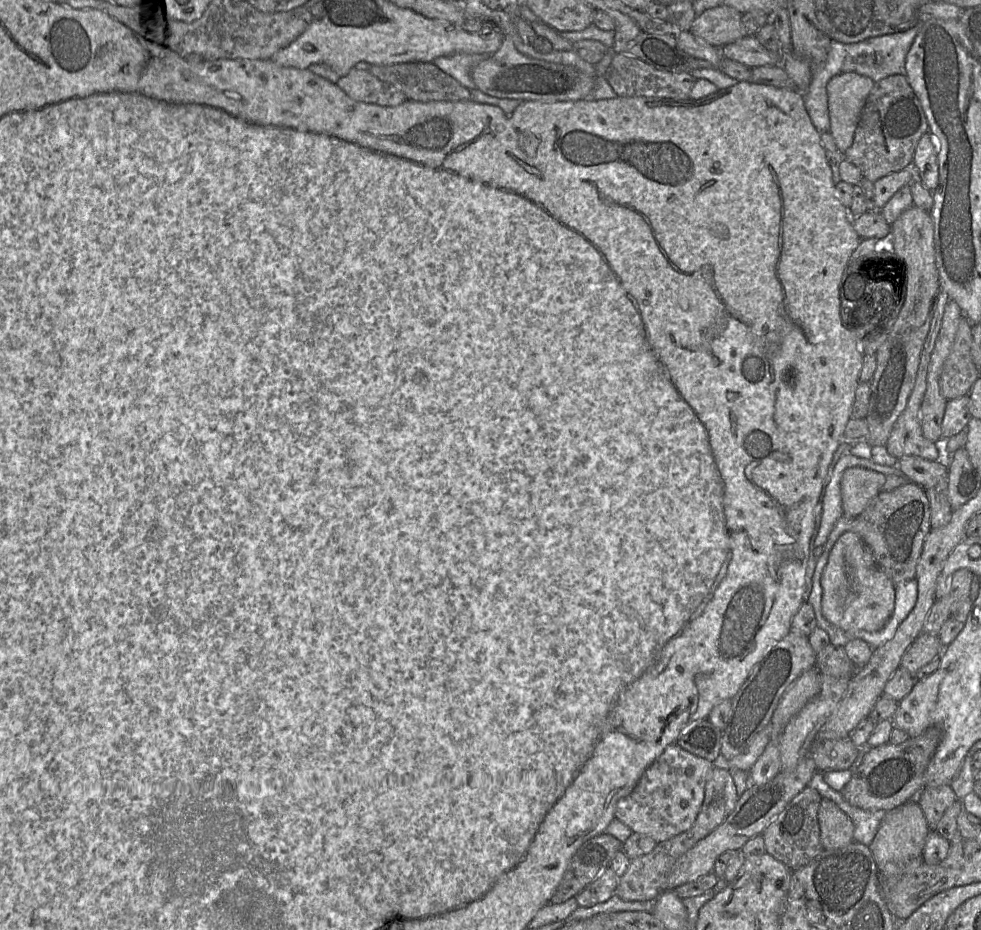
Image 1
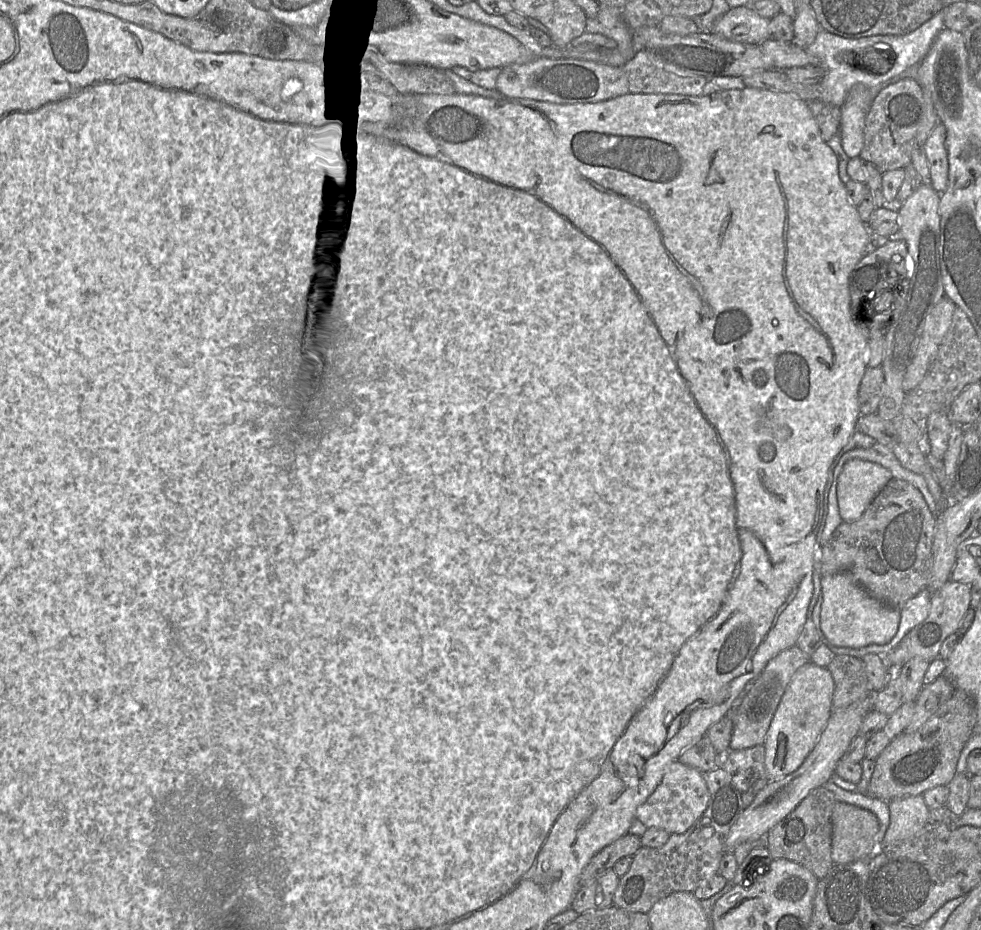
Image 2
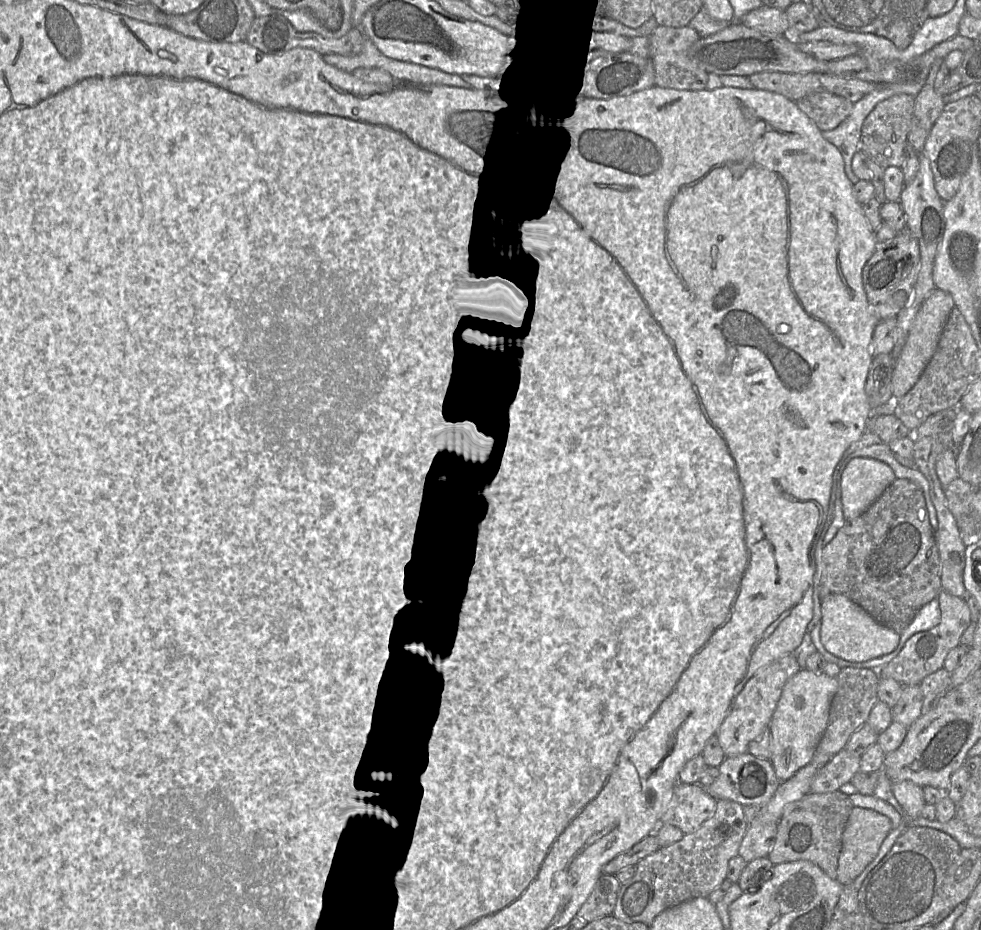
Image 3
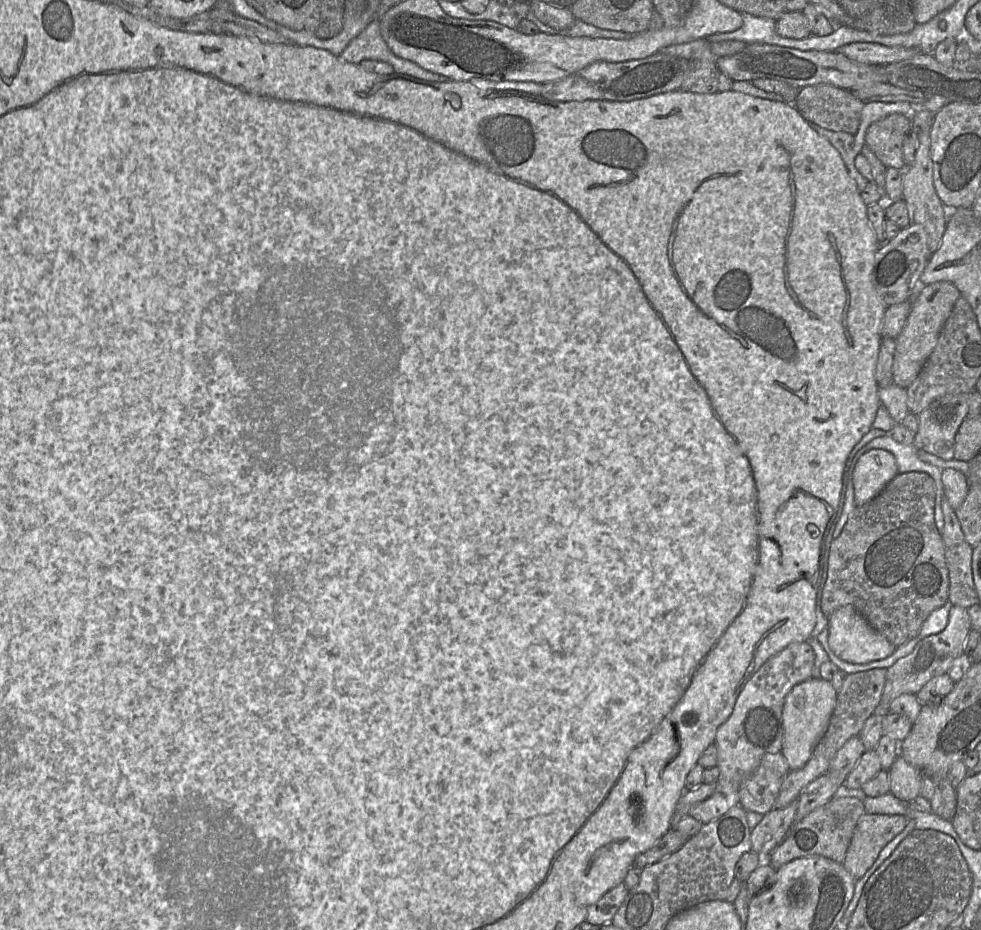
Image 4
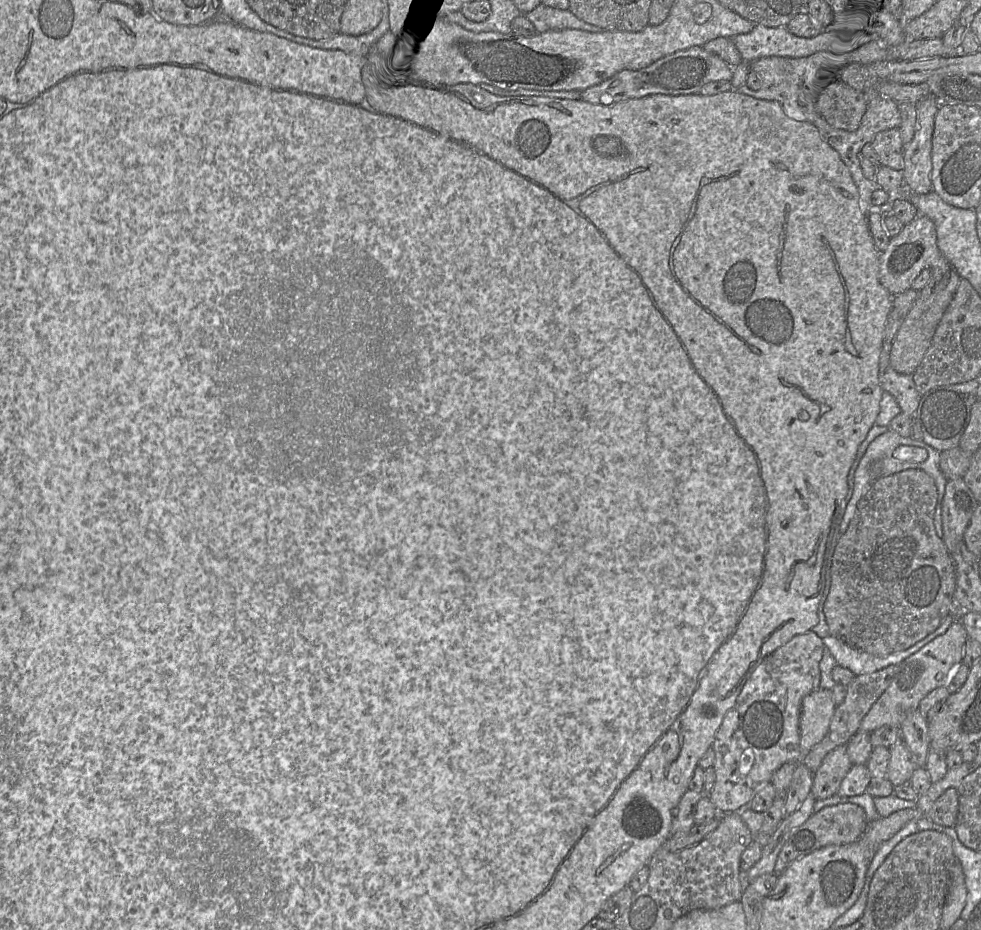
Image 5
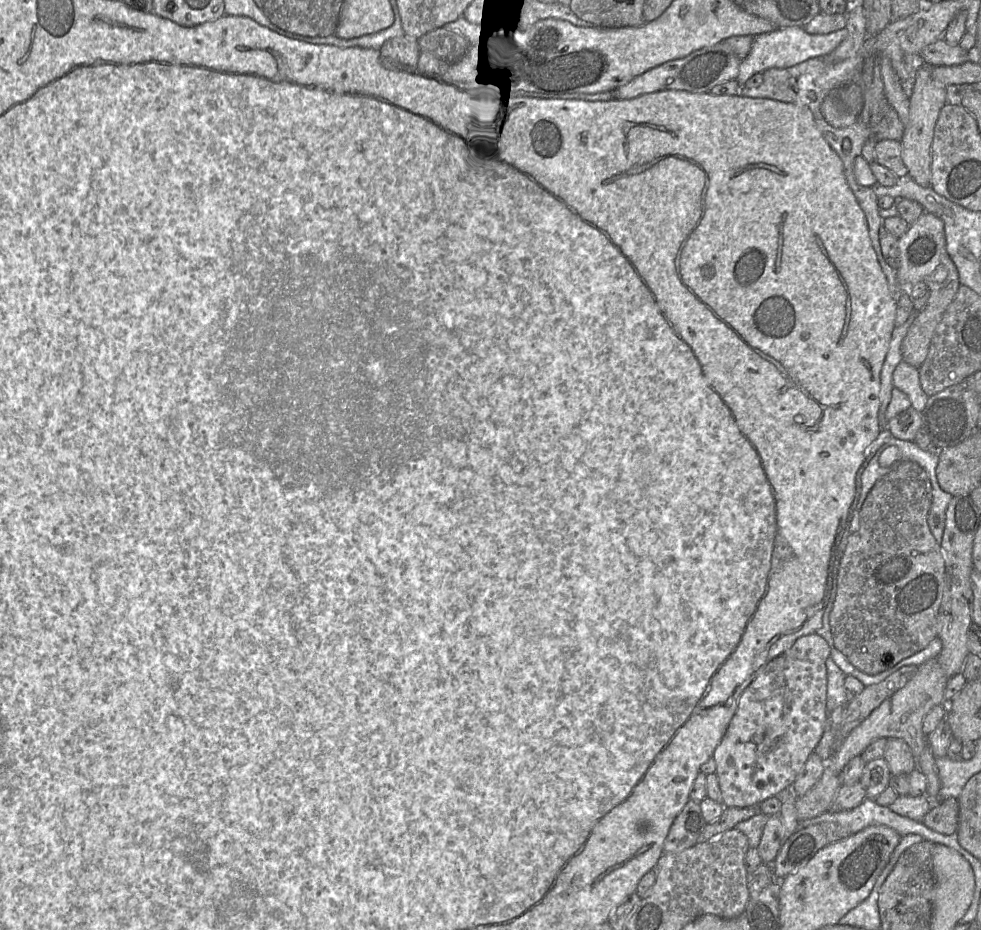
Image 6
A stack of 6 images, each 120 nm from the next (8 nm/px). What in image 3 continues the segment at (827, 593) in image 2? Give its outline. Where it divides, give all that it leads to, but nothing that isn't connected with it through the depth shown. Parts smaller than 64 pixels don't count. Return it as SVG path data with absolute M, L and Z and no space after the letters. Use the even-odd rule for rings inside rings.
M830 594L821 605L821 641L826 650L844 660L863 662L893 652L900 635L876 621L861 606L843 594Z

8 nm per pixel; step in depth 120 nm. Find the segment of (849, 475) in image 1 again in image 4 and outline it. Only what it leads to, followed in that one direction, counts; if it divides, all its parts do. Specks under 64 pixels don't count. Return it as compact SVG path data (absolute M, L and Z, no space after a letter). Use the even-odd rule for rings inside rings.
M872 449L853 458L851 481L855 503L862 505L877 496L898 474L893 455L883 449Z

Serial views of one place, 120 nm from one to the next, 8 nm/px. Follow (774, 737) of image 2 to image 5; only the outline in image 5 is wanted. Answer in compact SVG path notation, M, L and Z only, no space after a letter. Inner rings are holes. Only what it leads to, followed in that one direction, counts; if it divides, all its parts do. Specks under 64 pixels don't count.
M817 689L802 699L799 720L801 758L826 735L835 711L833 692Z

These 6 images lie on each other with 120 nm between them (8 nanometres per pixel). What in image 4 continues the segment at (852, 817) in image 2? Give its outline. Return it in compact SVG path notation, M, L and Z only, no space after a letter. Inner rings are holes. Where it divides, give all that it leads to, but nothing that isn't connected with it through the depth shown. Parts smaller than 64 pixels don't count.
M862 815L842 862L844 868L858 880L872 866L880 851L906 826L905 815Z

